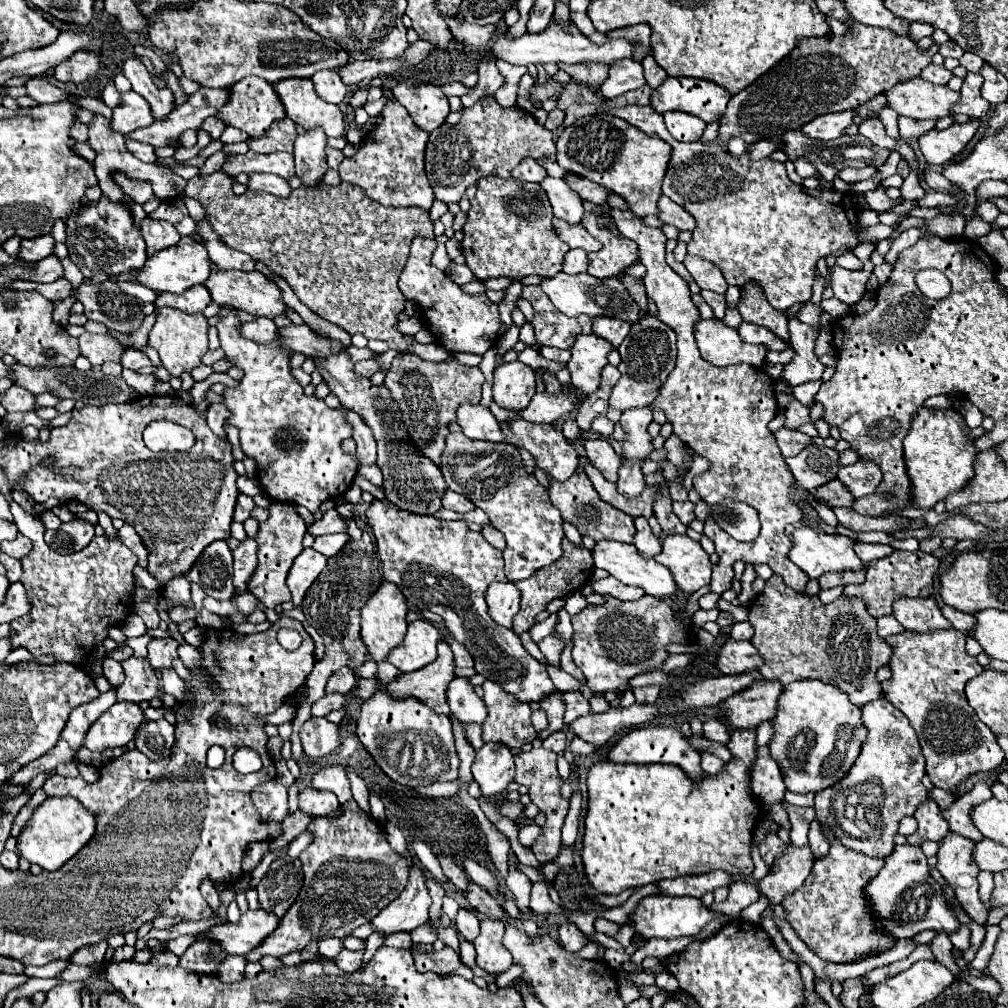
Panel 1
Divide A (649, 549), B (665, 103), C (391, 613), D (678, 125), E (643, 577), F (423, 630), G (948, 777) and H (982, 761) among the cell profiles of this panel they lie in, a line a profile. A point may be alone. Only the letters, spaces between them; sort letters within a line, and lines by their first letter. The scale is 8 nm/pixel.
A
B
C
D
E
F
G H

